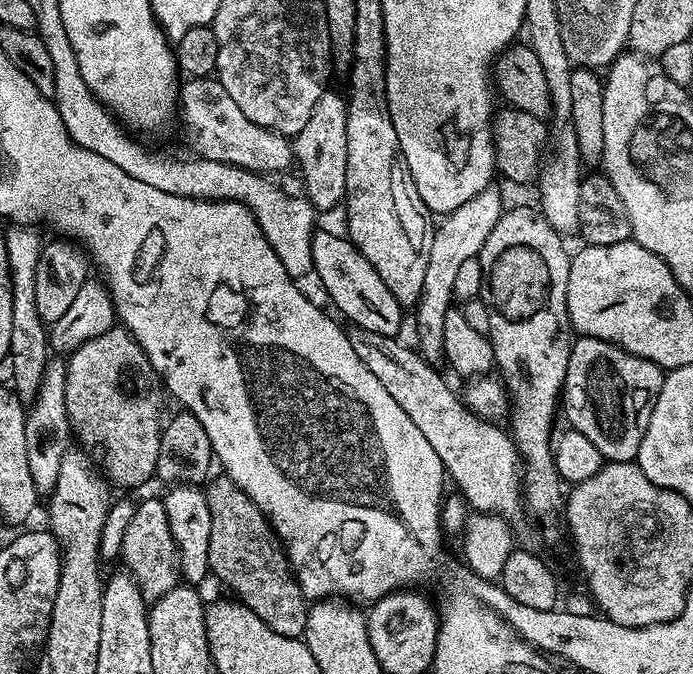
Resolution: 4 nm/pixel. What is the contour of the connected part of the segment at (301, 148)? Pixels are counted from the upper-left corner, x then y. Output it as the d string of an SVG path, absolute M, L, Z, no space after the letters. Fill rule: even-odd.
M325 90L322 98L314 102L314 110L310 110L310 119L306 121L304 129L294 137L294 164L300 167L300 176L304 179L303 195L316 209L317 213L324 214L331 208L340 208L346 194L346 118L348 117L348 105L345 97L333 90Z

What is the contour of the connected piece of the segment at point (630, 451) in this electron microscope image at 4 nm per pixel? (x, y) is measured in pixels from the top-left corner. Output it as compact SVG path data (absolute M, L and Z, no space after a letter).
M580 336L572 345L570 362L566 366L566 378L562 393L562 416L569 420L571 431L586 434L594 446L604 455L605 461L635 461L638 446L646 434L650 422L650 410L658 402L658 390L662 390L665 369L658 367L646 358L638 358L618 345L606 342L602 338Z

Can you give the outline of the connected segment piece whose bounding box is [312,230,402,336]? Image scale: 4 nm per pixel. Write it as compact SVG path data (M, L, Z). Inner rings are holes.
M323 230L312 233L312 272L320 279L320 284L324 287L325 294L332 299L333 306L349 320L347 322L349 325L374 330L374 334L383 336L396 336L399 333L400 315L402 315L399 302L394 298L394 294L390 294L390 286L386 286L386 282L378 278L378 270L374 270L370 262L366 262L366 258L353 246L347 235L335 236L334 233Z

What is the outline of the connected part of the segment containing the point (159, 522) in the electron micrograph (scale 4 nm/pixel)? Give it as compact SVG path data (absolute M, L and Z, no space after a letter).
M163 499L139 501L134 516L126 529L119 559L129 576L138 586L142 598L148 602L162 598L170 589L177 587L181 579L176 555L176 543L170 534L170 522L166 518Z

